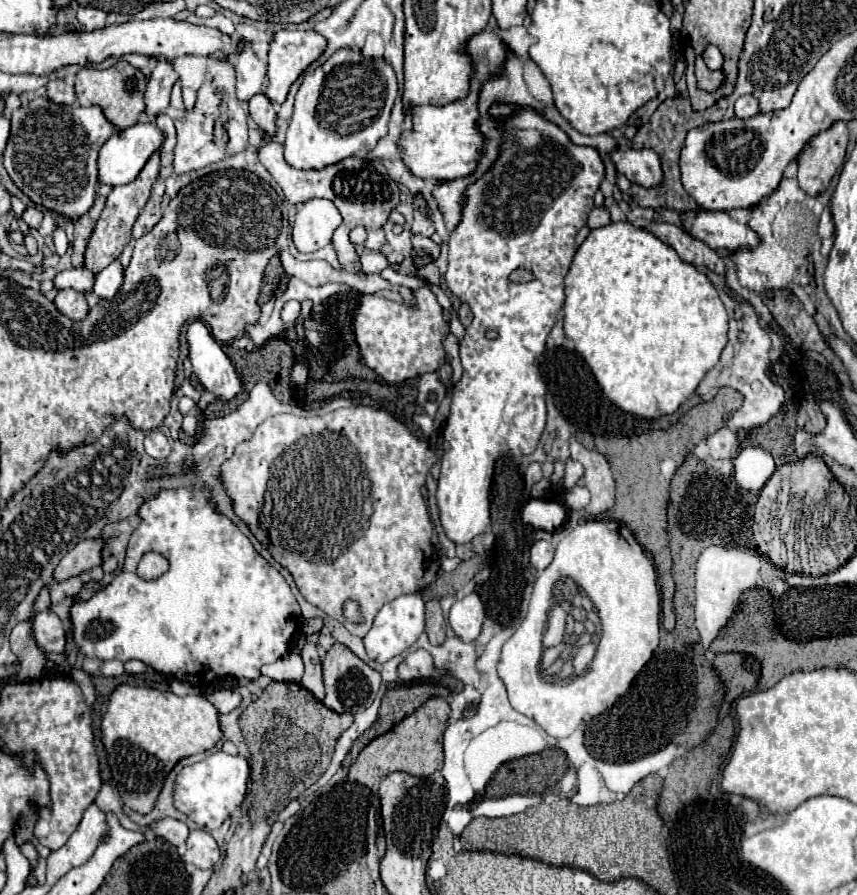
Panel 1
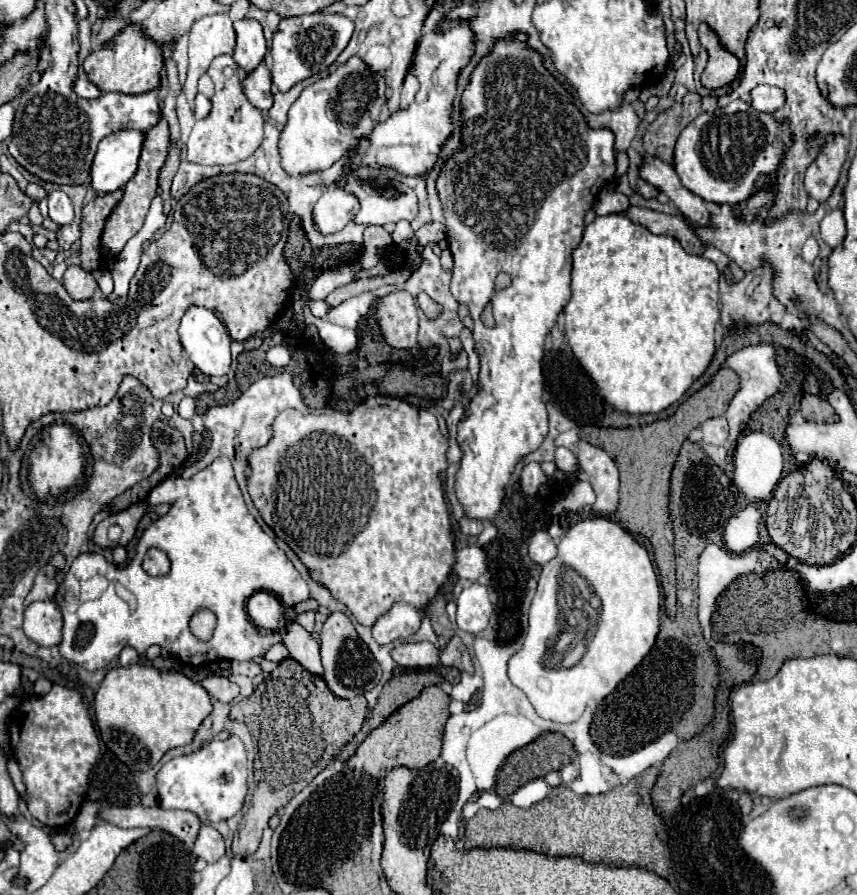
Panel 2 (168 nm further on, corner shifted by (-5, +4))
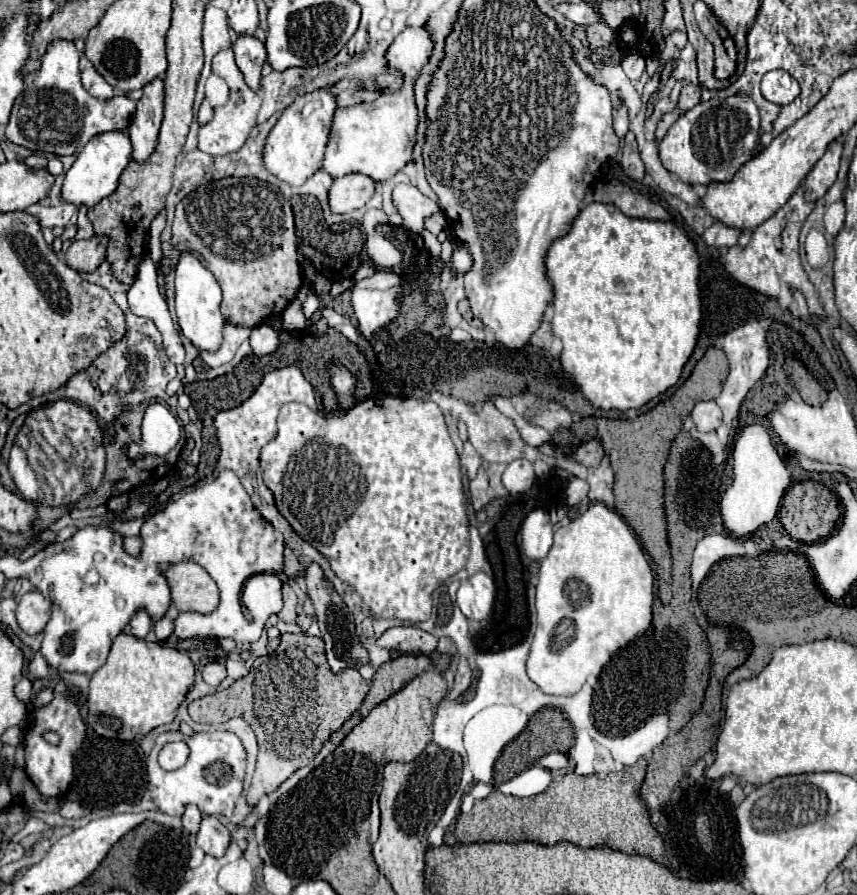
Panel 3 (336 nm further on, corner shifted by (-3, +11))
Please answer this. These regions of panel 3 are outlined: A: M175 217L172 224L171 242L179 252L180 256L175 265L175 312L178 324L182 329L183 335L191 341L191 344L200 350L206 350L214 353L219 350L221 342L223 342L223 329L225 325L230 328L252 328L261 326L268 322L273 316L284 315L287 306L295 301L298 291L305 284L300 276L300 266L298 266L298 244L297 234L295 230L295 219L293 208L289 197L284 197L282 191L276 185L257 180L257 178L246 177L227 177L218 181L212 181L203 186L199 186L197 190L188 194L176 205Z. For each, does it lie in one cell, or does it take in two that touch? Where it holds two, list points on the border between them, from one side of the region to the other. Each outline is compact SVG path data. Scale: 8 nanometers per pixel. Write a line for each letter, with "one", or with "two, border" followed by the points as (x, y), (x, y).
A: two, border (180, 253), (183, 250), (188, 250), (213, 273), (222, 292), (220, 312), (226, 323)

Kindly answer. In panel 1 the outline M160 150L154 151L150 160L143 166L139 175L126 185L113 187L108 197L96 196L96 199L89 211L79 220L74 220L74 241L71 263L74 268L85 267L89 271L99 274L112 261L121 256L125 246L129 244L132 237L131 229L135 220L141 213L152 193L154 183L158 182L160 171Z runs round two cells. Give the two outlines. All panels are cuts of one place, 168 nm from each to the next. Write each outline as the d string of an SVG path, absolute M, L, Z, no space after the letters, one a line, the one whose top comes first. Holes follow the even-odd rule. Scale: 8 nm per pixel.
M160 150L154 151L150 160L143 166L139 175L126 185L119 185L113 187L113 190L109 193L107 203L103 212L97 220L95 229L91 233L87 248L84 254L84 267L89 271L99 274L105 267L108 267L112 261L118 259L121 256L122 251L125 250L125 246L129 244L132 237L131 229L134 227L135 220L141 213L145 204L152 193L154 183L158 182L158 176L160 171Z
M96 196L96 199L89 211L83 216L79 217L79 220L74 220L74 241L73 241L73 254L71 256L71 263L74 268L84 266L84 254L87 248L87 243L95 229L97 220L105 208L107 203L106 197Z

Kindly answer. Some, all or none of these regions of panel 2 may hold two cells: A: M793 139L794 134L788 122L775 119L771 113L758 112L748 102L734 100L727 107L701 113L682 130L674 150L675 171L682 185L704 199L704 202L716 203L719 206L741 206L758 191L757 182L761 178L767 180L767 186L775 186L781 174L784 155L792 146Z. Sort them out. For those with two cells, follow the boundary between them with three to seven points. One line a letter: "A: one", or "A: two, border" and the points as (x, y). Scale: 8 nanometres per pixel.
A: one

